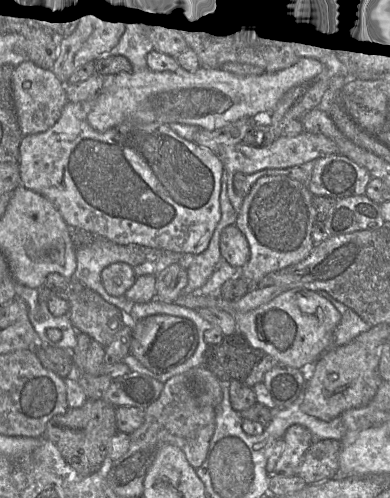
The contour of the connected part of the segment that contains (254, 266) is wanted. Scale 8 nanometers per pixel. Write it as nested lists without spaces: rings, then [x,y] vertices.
[[[285,175],[263,176],[256,181],[249,194],[243,198],[235,223],[246,236],[250,246],[250,259],[239,270],[244,278],[257,282],[265,275],[297,264],[311,254],[316,246],[312,234],[318,221],[313,199],[314,195],[309,189],[309,183],[303,183]]]

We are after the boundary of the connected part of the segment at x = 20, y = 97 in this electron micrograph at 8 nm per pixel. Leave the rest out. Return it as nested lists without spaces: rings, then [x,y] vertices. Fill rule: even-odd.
[[[32,61],[15,67],[13,92],[17,116],[23,135],[38,134],[50,129],[60,118],[69,102],[66,94],[67,83],[62,82],[52,70],[44,69]]]

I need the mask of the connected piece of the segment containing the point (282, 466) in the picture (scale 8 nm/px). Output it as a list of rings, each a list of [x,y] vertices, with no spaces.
[[[292,425],[284,437],[284,450],[278,459],[273,474],[295,476],[300,463],[315,438],[312,433],[301,425]]]

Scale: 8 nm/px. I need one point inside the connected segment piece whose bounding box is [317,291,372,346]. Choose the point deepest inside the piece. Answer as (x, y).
(351, 325)

